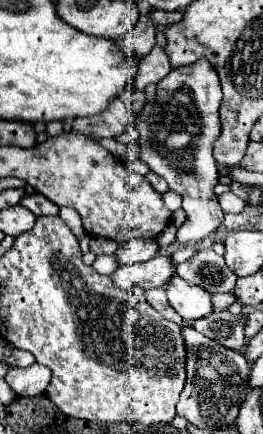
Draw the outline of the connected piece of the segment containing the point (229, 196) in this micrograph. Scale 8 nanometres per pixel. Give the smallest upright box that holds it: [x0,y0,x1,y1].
[219,191,245,215]

